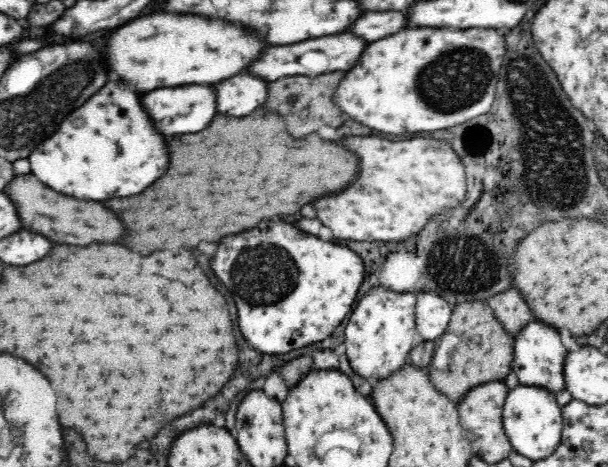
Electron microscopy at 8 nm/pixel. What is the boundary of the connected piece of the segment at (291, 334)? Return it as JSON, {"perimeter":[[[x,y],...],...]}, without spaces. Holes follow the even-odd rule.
{"perimeter":[[[260,222],[258,228],[226,236],[226,246],[220,248],[214,270],[218,278],[232,290],[238,304],[238,324],[242,334],[264,354],[288,354],[298,348],[322,342],[334,334],[334,330],[352,312],[358,298],[360,286],[364,283],[364,262],[346,246],[322,242],[316,236],[308,236],[298,228],[284,222]],[[240,256],[240,276],[232,274],[234,262]]]}

